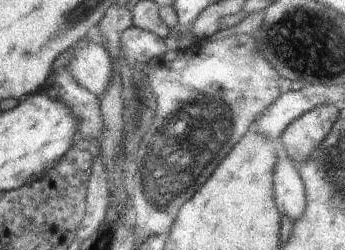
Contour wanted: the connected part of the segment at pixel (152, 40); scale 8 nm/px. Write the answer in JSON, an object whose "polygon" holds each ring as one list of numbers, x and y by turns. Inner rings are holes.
{"polygon":[[138,27,128,28,122,33,120,46,130,64,134,64,135,61,148,62,158,56,162,58,166,51,163,38,158,38,156,34,140,30]]}

